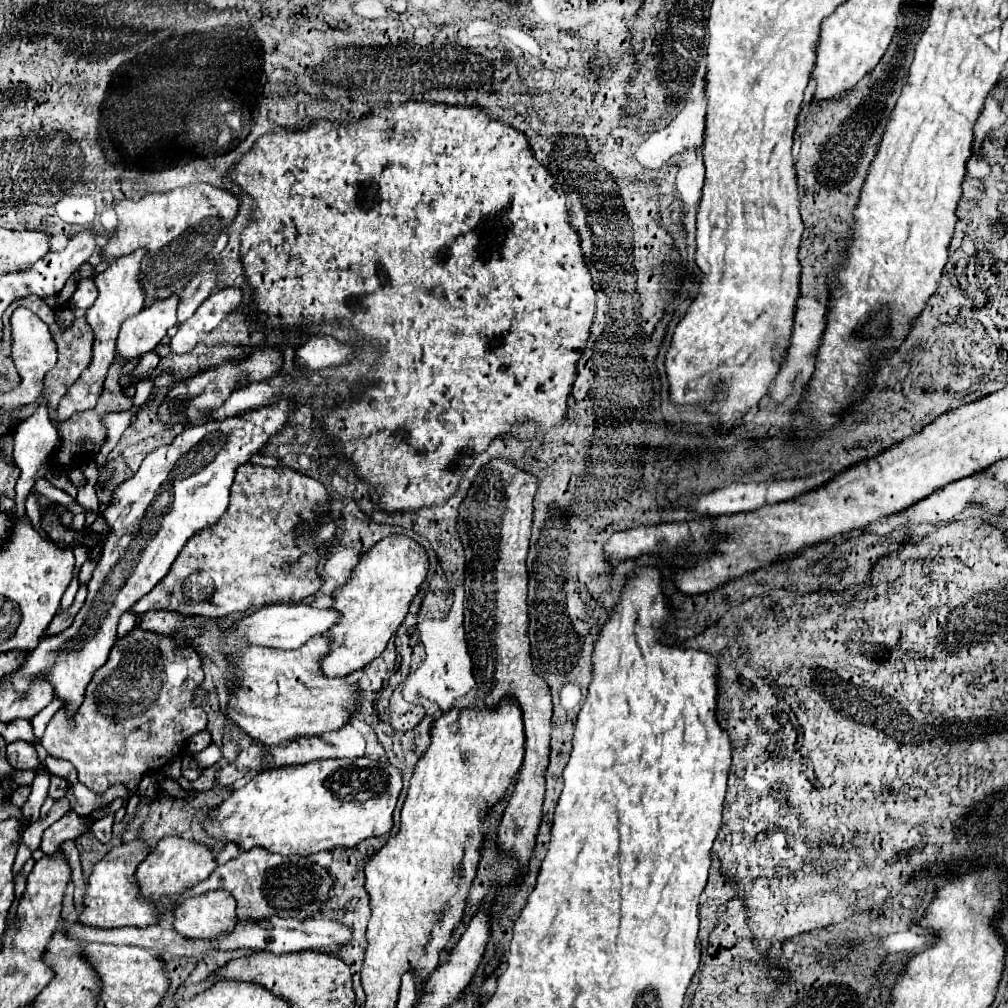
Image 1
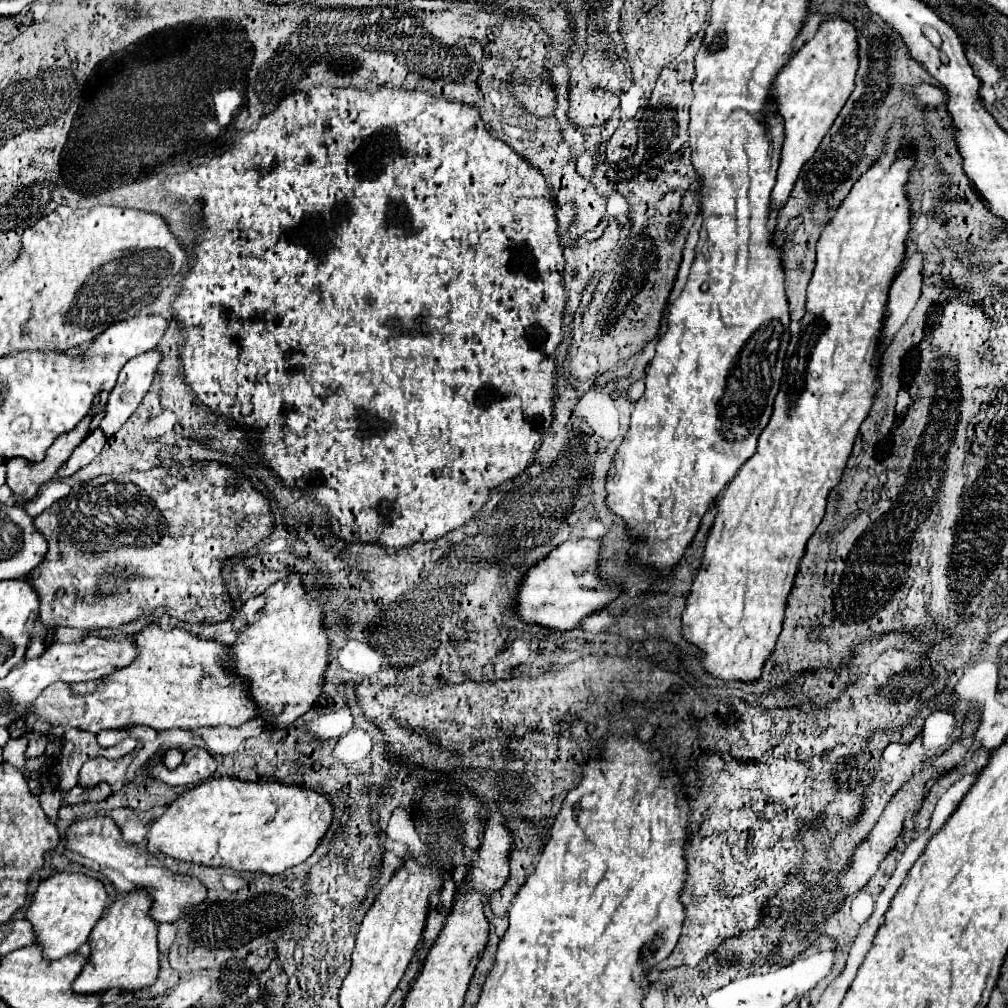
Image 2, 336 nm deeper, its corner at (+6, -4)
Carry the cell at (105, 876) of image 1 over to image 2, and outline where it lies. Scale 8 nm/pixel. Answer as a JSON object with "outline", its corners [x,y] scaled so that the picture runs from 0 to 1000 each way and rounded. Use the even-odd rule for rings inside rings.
{"outline":[[[60,865],[42,873],[36,885],[30,891],[30,899],[26,901],[24,911],[32,917],[36,937],[40,937],[42,948],[46,952],[58,952],[65,946],[77,942],[77,938],[87,935],[87,929],[93,917],[99,913],[101,903],[105,901],[107,889],[105,881],[99,873],[87,871],[83,867]]]}

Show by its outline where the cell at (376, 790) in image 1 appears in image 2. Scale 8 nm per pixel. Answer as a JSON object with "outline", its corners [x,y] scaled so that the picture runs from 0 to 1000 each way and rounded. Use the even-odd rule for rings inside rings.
{"outline":[[[206,772],[204,776],[183,784],[181,788],[177,788],[177,792],[165,802],[165,806],[155,812],[145,827],[145,843],[149,847],[165,847],[177,855],[190,855],[190,857],[202,857],[202,859],[218,859],[218,861],[230,861],[232,865],[260,865],[260,867],[280,867],[282,863],[302,855],[317,837],[319,829],[323,827],[325,819],[329,815],[329,798],[325,794],[325,790],[310,786],[310,784],[302,784],[296,780],[284,780],[278,776],[240,776],[236,772]]]}

